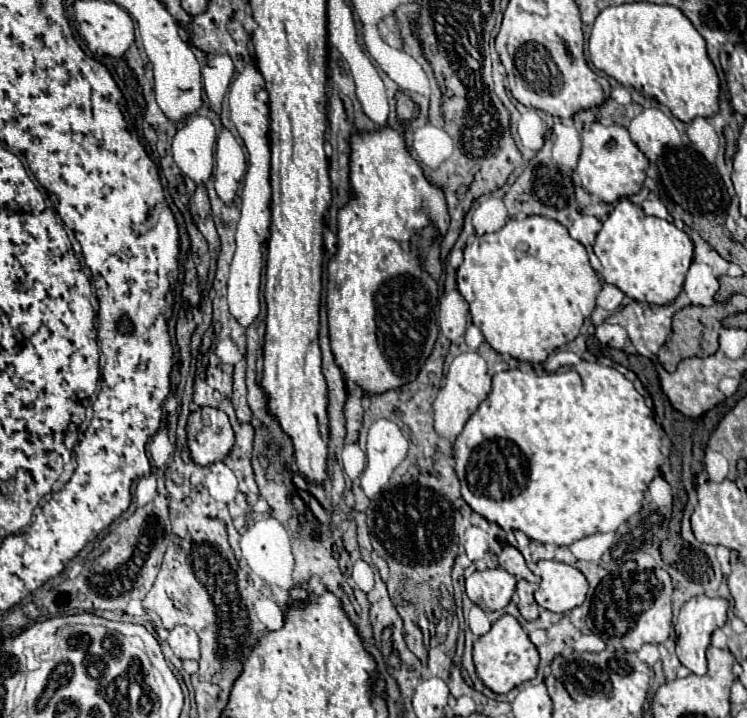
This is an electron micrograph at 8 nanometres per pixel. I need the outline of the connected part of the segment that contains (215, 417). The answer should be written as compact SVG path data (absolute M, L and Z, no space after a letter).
M200 408L192 412L186 430L190 456L198 466L222 462L234 446L234 432L228 416L218 408Z

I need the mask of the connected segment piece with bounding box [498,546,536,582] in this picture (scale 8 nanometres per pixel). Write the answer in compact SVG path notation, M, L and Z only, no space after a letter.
M504 546L502 554L498 556L498 562L500 562L500 566L502 566L506 572L514 574L516 578L524 578L524 580L528 580L528 582L536 582L536 576L528 570L528 566L526 566L526 562L524 562L524 556L522 556L520 550L516 550L514 546Z

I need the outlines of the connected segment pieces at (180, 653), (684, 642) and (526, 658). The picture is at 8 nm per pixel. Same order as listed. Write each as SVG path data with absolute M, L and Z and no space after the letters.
M176 626L170 630L166 642L170 644L172 652L180 660L198 660L200 658L200 646L198 646L198 634L188 626Z
M696 596L690 598L678 614L676 620L676 654L678 659L688 670L692 670L694 674L702 676L707 672L707 659L704 656L708 646L710 646L710 636L716 628L724 626L726 622L726 610L728 610L728 600L724 598L708 598L708 596Z
M510 614L500 616L490 632L486 632L484 636L480 636L474 642L474 664L476 664L476 672L480 676L480 680L496 694L506 694L512 688L516 688L522 682L528 682L536 676L538 670L538 650L536 646L530 642L528 634L524 632L524 628L518 624L518 620Z

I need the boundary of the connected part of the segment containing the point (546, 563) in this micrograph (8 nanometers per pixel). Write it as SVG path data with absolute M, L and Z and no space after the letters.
M540 560L538 570L542 580L534 599L542 608L564 614L585 601L589 584L578 568L556 560Z

